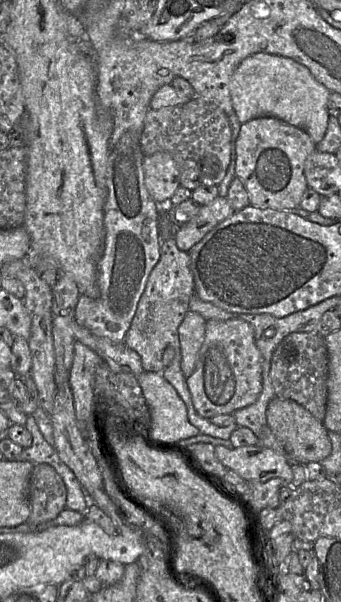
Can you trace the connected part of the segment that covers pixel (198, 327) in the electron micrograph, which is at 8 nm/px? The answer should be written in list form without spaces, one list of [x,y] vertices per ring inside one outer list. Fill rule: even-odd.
[[[189,310],[178,328],[181,349],[181,369],[186,378],[195,370],[199,350],[204,342],[206,320],[197,312]]]

